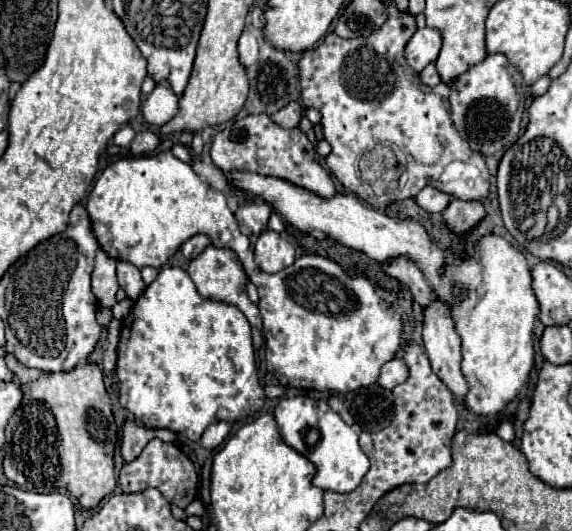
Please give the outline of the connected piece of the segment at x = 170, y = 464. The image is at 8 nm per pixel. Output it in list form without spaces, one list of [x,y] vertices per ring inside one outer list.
[[[151,439],[135,461],[123,465],[123,469],[119,473],[119,485],[121,485],[123,493],[137,493],[147,487],[155,487],[165,495],[165,499],[169,503],[175,503],[181,509],[185,509],[195,499],[197,473],[195,473],[195,467],[193,467],[193,461],[189,459],[189,455],[183,453],[175,443]]]

